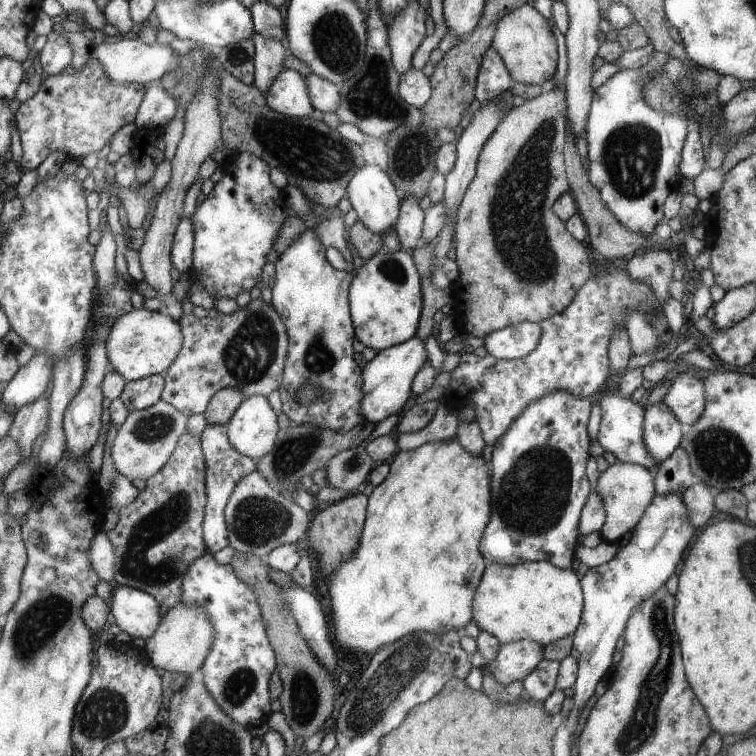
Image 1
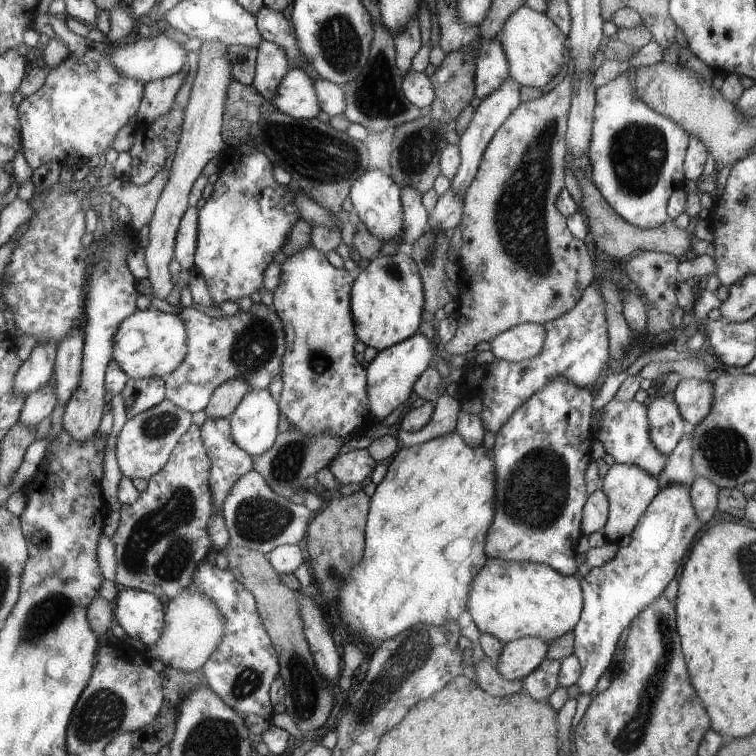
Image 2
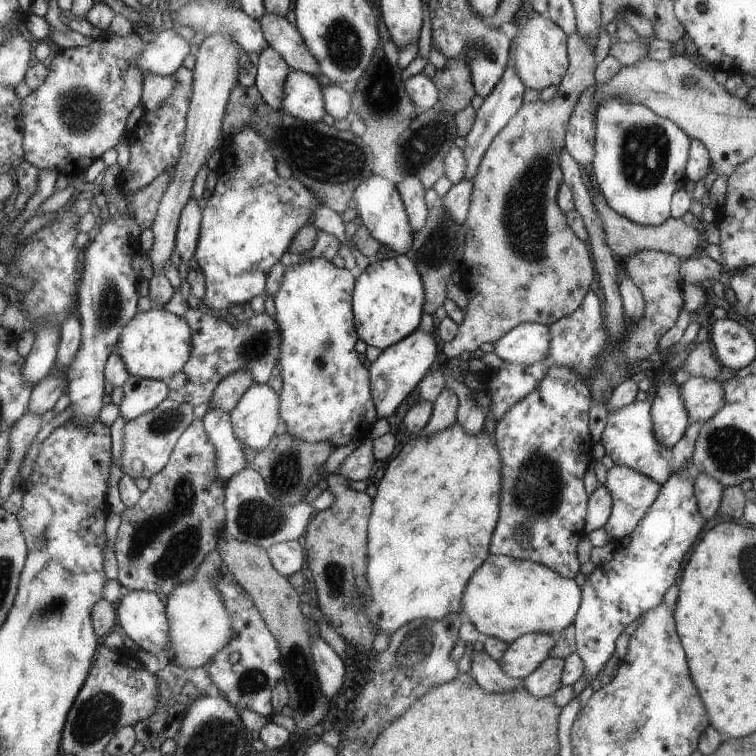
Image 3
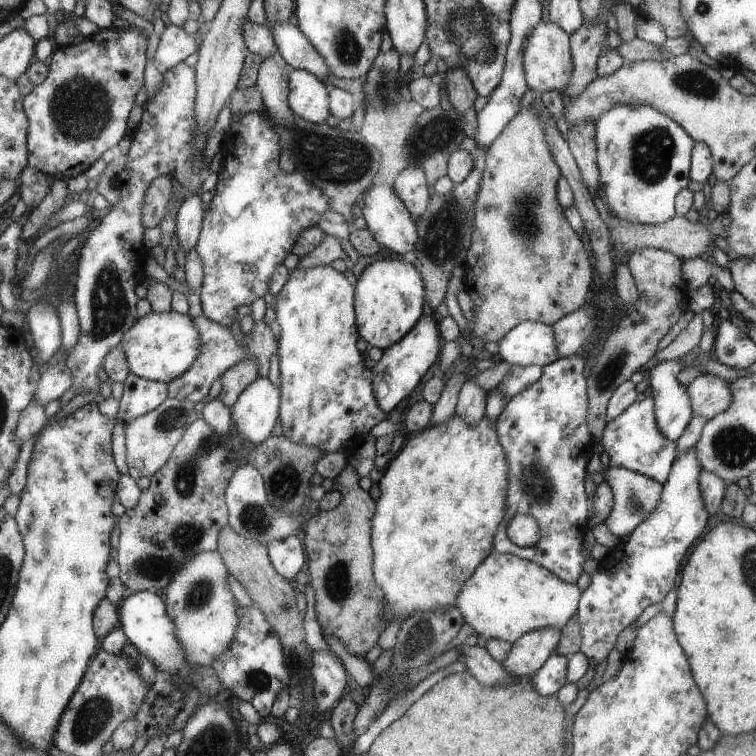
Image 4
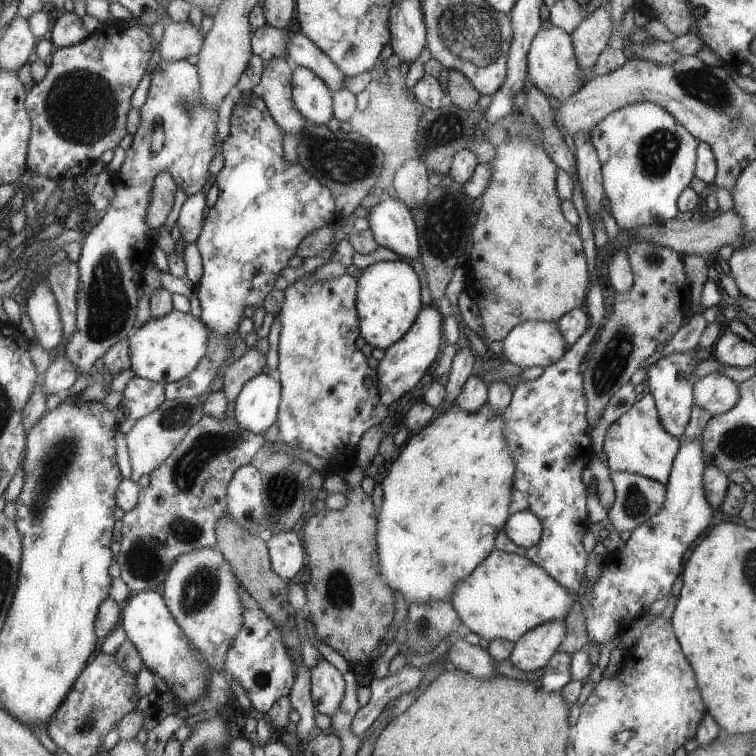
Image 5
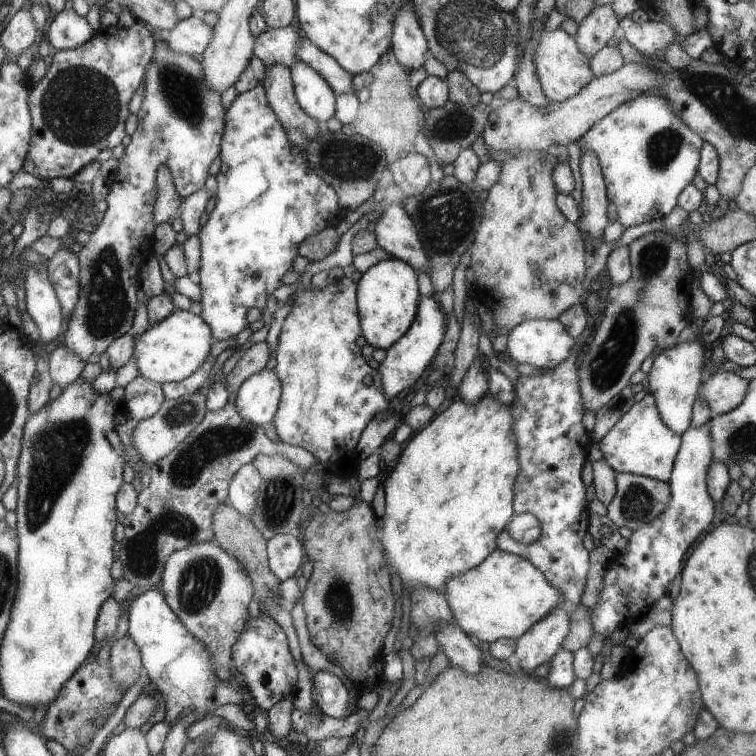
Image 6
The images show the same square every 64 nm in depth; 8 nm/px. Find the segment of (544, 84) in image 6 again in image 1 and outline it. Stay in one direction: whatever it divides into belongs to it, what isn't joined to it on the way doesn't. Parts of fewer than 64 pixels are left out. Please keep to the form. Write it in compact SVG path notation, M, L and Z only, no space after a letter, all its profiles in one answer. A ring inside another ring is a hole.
M525 3L504 14L497 22L491 41L509 76L515 84L541 84L552 78L557 62L555 37L547 20L537 10Z

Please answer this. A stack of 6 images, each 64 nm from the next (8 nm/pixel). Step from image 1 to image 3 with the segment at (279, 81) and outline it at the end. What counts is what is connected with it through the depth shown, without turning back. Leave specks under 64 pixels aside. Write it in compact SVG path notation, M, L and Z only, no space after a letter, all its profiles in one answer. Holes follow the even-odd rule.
M290 70L283 81L281 110L305 122L321 121L325 114L323 90L315 76Z

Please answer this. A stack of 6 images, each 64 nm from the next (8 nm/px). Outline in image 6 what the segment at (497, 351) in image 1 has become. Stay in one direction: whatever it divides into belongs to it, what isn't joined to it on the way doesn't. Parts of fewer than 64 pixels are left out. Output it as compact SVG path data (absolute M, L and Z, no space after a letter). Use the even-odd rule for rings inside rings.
M532 319L520 322L508 332L507 336L505 351L512 360L546 370L552 369L564 361L571 353L572 346L575 345L572 335L557 319Z

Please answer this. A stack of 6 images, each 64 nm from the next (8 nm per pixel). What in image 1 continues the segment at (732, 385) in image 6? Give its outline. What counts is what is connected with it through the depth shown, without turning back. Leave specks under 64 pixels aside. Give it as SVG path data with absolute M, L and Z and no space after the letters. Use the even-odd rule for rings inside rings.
M677 374L661 403L681 424L692 425L704 412L704 383L695 376Z

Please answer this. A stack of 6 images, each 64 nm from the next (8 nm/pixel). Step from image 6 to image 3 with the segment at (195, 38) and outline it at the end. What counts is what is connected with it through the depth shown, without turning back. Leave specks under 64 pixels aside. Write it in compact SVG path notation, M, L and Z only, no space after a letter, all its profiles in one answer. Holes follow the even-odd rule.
M172 29L157 34L153 42L145 42L141 53L131 62L144 74L145 71L158 75L170 75L181 66L183 59L191 52L190 40L181 37Z

